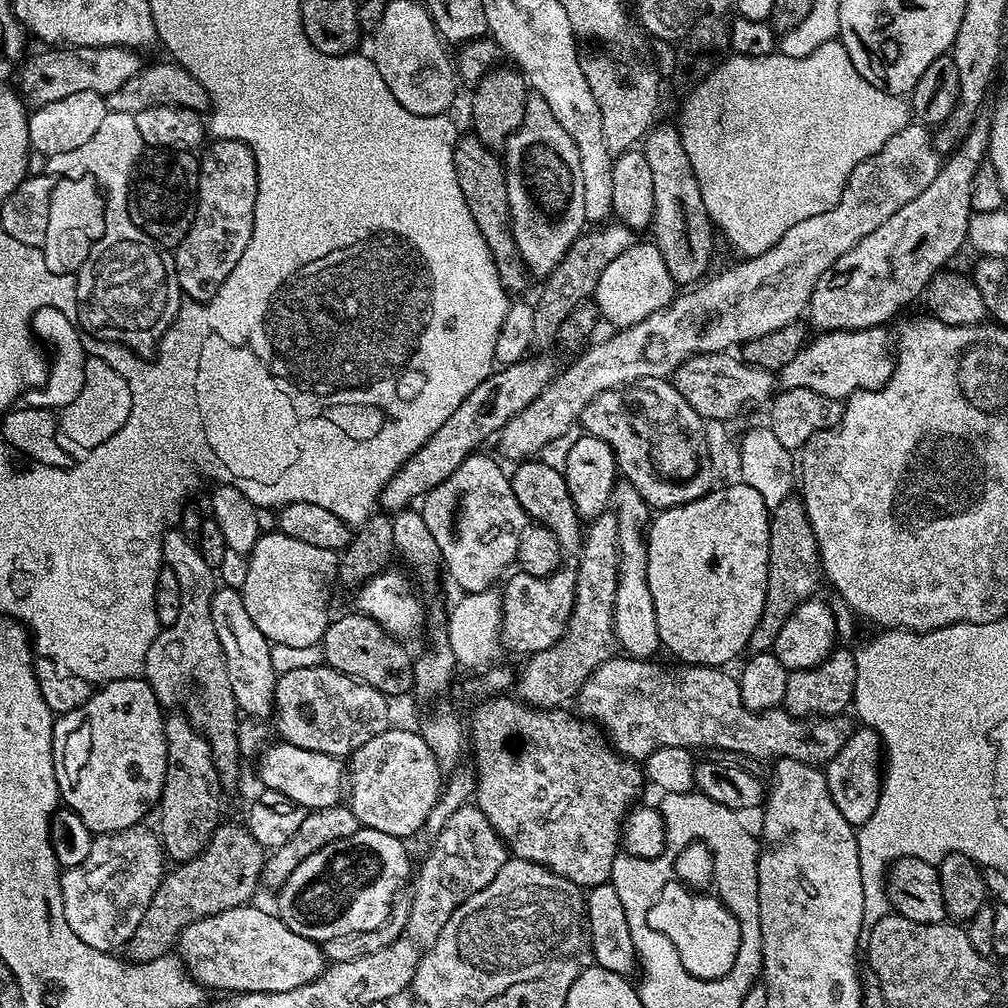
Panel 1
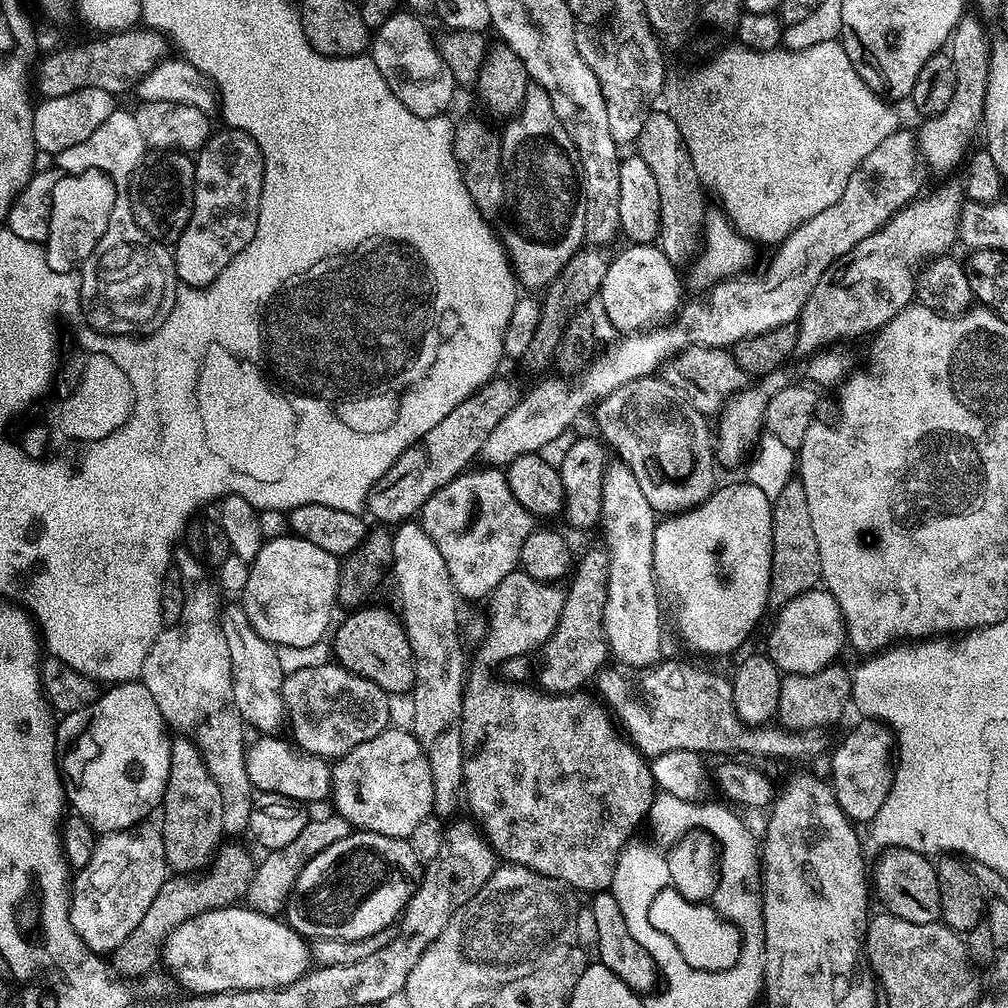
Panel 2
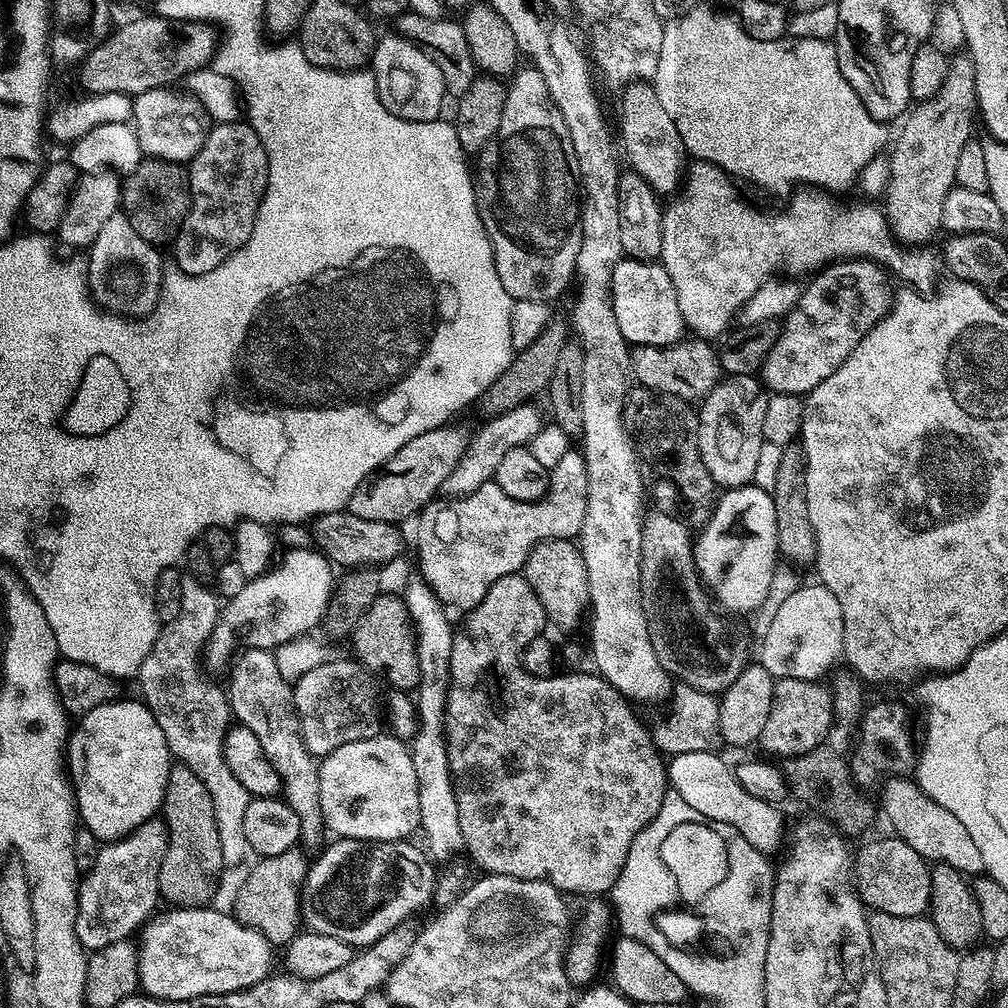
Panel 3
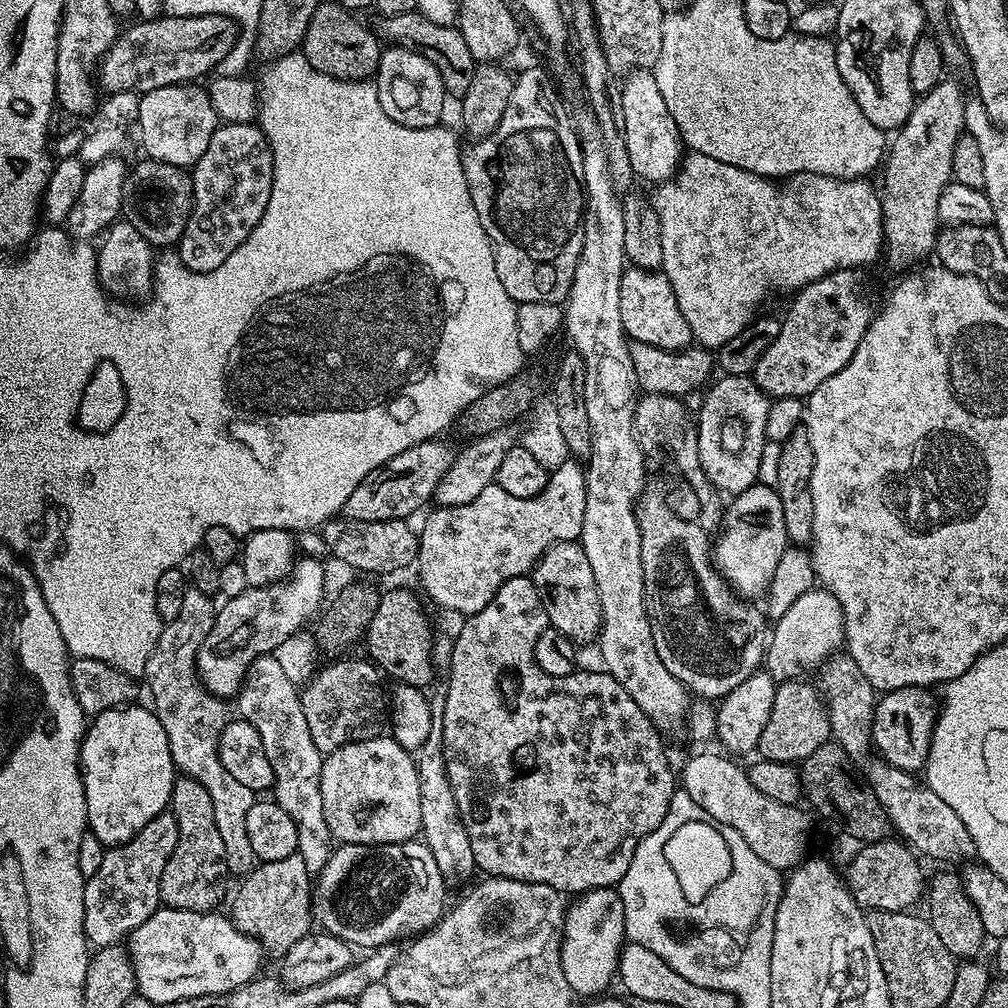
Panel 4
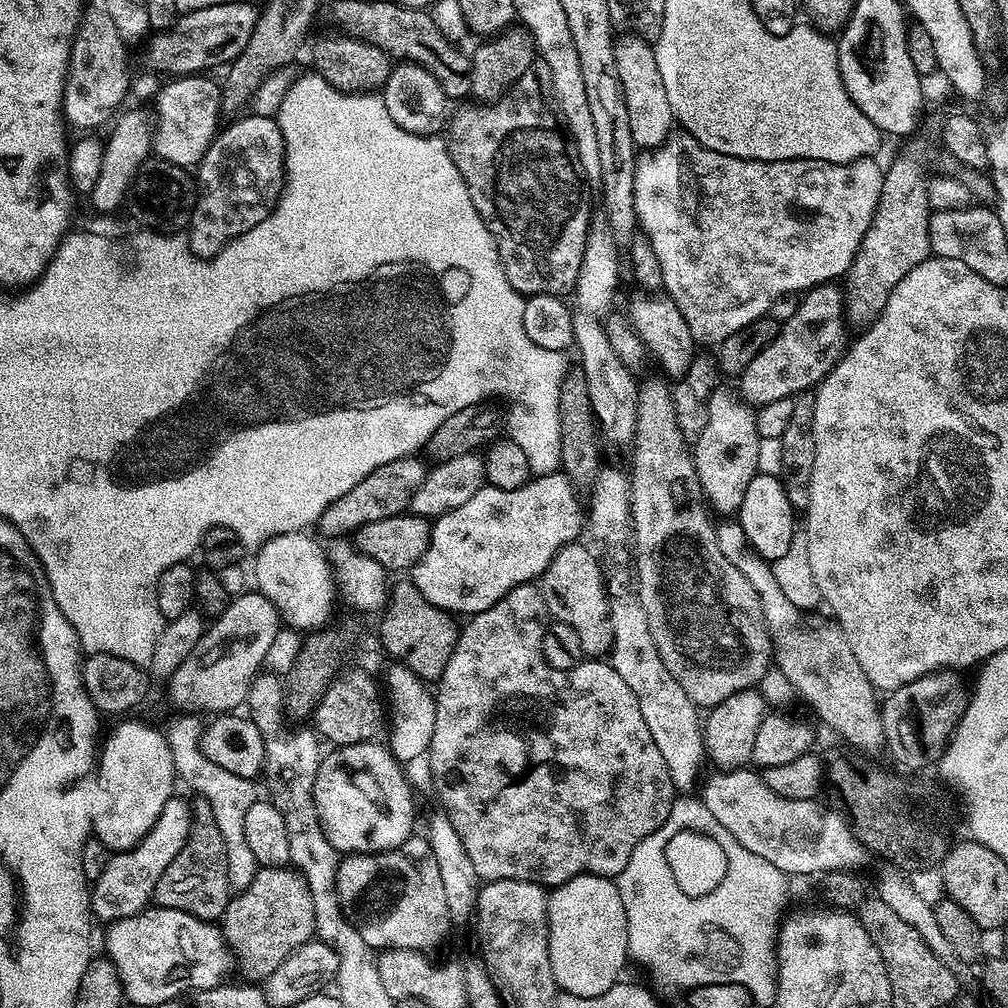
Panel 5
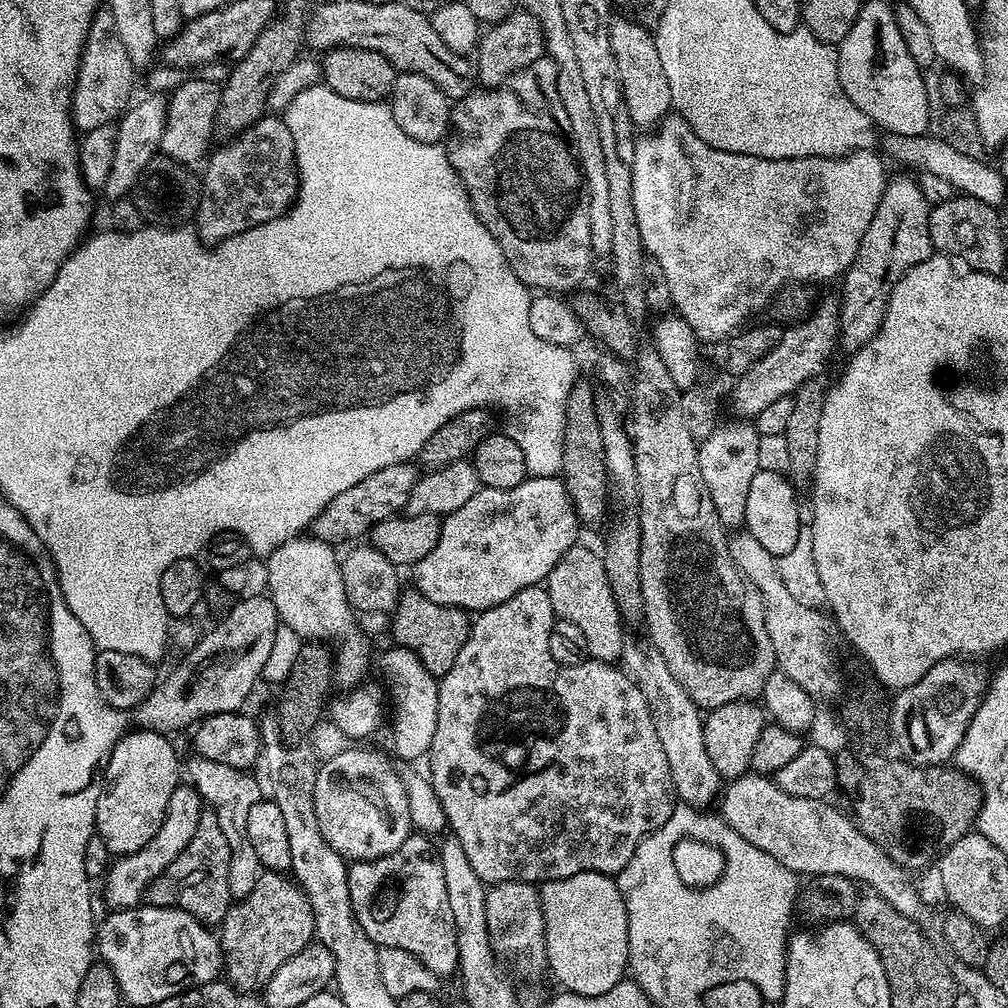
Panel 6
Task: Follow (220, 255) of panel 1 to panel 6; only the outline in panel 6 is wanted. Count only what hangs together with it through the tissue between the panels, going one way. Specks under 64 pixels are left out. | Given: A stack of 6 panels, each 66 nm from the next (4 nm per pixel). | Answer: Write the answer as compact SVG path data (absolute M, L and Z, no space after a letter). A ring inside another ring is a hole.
M279 115L261 116L229 144L229 148L220 148L209 158L200 180L194 231L208 246L284 215L298 192L290 130Z

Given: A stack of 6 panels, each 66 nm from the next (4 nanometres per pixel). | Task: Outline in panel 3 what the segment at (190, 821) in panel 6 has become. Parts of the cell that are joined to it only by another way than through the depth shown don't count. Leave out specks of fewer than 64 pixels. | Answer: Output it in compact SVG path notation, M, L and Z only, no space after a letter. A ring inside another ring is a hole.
M153 818L123 840L113 840L101 847L94 866L83 873L78 884L76 936L83 948L95 950L129 939L131 932L157 911L156 900L161 899L160 871L167 845L167 824L163 819Z

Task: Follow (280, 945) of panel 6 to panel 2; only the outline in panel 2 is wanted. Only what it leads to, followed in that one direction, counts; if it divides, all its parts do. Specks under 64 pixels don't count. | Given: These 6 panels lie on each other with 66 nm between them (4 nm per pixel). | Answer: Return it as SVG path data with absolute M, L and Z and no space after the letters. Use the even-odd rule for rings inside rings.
M329 814L325 820L309 819L306 826L298 833L298 838L294 838L286 846L274 848L263 853L264 861L257 863L252 869L252 881L248 887L246 897L247 907L254 909L255 912L261 912L266 916L275 917L277 914L285 911L288 896L292 893L292 887L298 882L298 874L326 846L334 846L342 838L346 838L350 831L350 825L347 824L341 816Z

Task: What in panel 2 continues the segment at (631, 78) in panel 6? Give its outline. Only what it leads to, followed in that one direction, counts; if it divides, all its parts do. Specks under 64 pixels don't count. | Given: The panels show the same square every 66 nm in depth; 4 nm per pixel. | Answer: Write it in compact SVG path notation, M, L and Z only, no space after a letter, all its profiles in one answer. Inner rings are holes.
M649 111L644 118L641 134L635 147L650 166L651 173L658 181L658 202L660 203L660 234L658 246L670 258L670 262L682 266L696 254L702 234L702 223L706 215L704 194L706 188L700 183L698 170L694 170L694 162L690 162L690 154L684 149L682 134L667 111Z

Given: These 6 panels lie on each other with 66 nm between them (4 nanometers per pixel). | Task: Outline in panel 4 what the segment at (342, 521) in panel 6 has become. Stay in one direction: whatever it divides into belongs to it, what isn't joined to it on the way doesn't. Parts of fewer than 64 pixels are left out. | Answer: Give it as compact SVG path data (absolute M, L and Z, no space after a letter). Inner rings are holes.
M444 438L423 440L410 450L402 450L390 462L390 466L376 468L358 486L354 486L354 494L346 498L342 509L345 520L358 522L382 522L383 520L408 520L423 506L427 500L431 501L436 495L438 482L442 482L444 475L450 470L454 462L457 449L451 448Z

